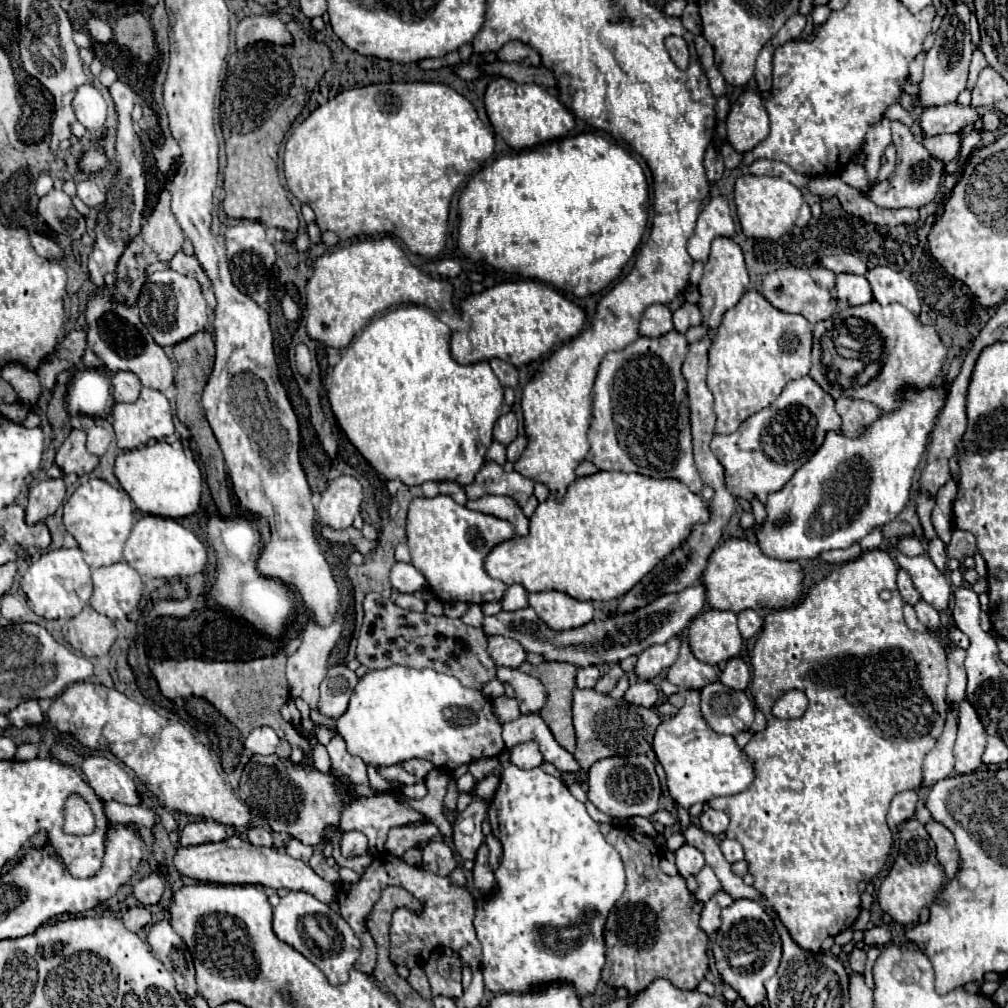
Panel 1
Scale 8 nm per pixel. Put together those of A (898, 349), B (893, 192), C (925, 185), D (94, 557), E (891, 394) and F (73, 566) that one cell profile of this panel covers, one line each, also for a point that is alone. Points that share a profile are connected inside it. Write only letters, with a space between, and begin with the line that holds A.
A E
B C
D
F

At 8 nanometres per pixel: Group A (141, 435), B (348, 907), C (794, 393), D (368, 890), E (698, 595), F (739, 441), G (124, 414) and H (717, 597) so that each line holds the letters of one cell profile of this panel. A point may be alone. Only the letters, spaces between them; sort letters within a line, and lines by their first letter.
A G
B D
C F
E
H

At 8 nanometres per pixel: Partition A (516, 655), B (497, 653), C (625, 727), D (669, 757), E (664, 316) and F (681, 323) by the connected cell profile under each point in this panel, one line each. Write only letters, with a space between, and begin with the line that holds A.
A B
C
D
E
F

